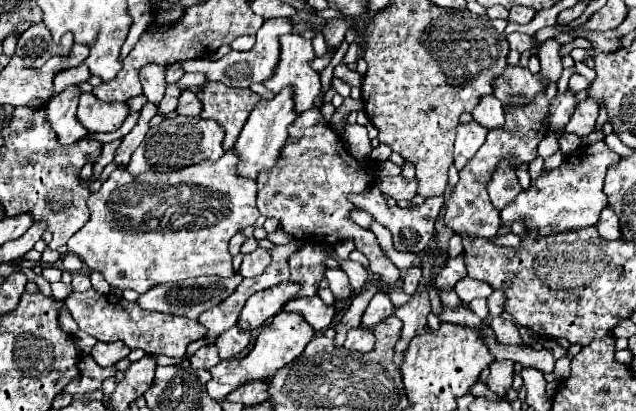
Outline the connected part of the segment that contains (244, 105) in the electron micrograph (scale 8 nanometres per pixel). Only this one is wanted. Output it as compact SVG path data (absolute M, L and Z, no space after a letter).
M206 82L196 94L202 102L202 118L216 120L224 130L224 150L230 150L246 124L250 110L260 102L260 98L248 88L230 88L222 82Z

